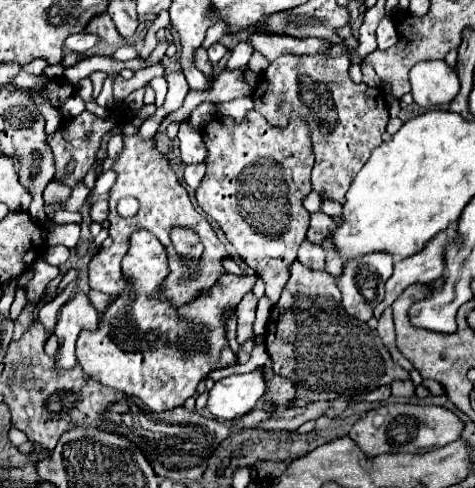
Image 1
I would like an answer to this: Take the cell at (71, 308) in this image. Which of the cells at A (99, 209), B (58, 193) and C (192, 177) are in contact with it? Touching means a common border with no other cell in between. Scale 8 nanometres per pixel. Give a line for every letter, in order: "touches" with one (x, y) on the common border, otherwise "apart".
A: apart
B: apart
C: apart

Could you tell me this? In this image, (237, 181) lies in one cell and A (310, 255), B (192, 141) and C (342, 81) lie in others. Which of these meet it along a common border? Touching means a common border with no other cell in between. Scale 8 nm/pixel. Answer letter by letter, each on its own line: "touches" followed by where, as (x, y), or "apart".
A: touches (299, 248)
B: touches (203, 143)
C: touches (285, 127)

